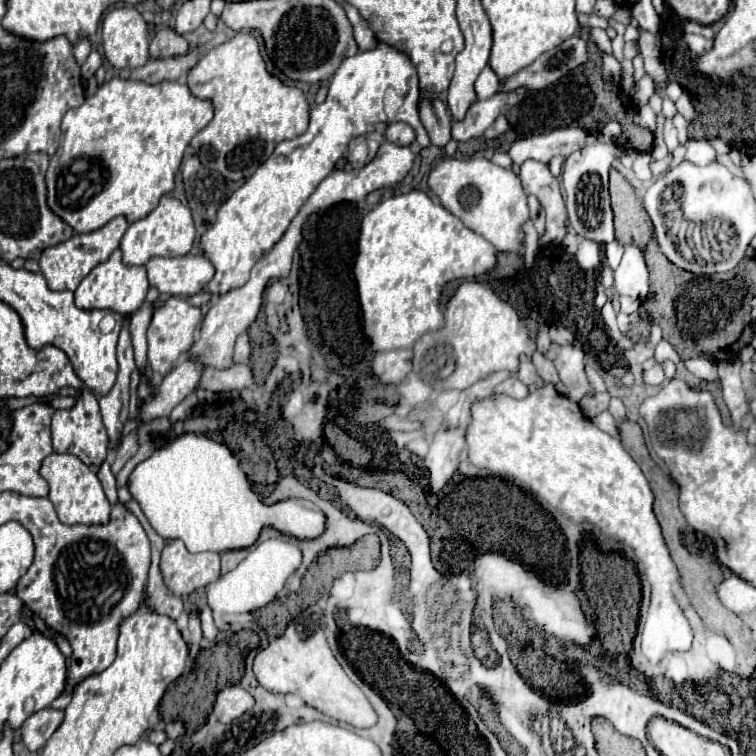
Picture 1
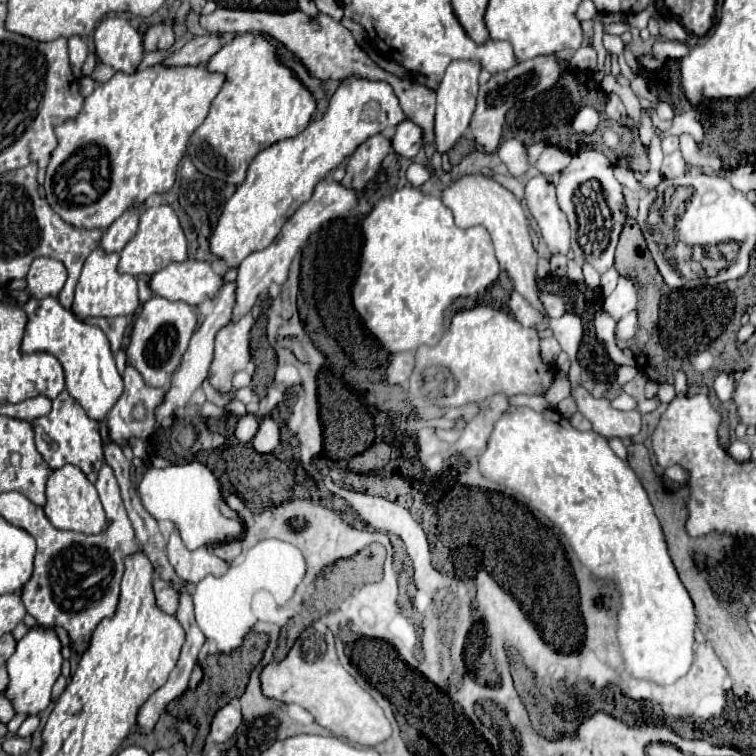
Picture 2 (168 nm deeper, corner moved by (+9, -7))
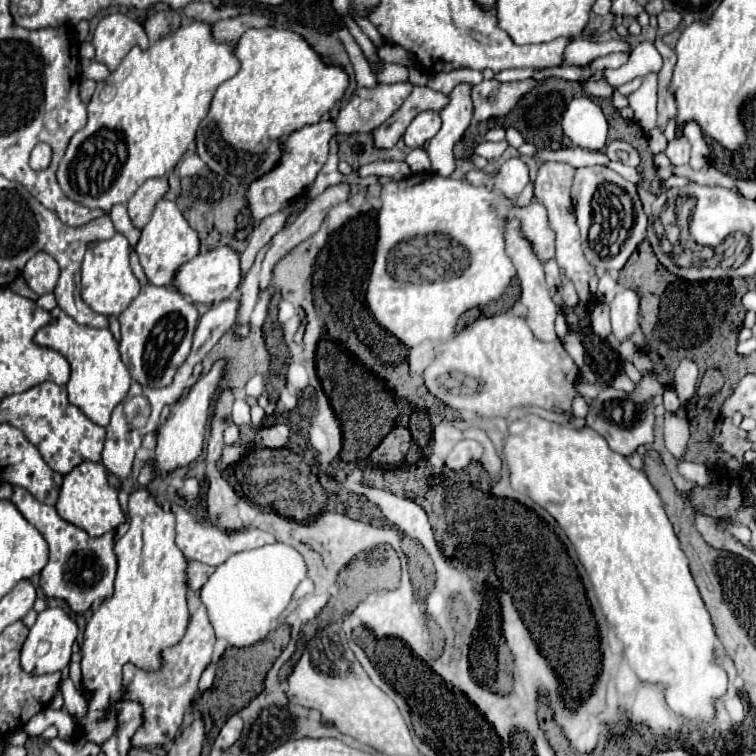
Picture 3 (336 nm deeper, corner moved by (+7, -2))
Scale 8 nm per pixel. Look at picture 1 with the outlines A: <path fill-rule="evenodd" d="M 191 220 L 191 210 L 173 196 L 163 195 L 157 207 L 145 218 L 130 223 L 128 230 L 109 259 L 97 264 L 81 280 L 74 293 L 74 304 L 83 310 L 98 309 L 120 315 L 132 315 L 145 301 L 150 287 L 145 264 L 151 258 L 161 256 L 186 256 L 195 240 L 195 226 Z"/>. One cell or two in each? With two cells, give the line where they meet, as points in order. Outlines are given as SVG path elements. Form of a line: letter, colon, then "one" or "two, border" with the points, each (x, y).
A: two, border (118, 249), (121, 252), (121, 260), (125, 264), (143, 265)

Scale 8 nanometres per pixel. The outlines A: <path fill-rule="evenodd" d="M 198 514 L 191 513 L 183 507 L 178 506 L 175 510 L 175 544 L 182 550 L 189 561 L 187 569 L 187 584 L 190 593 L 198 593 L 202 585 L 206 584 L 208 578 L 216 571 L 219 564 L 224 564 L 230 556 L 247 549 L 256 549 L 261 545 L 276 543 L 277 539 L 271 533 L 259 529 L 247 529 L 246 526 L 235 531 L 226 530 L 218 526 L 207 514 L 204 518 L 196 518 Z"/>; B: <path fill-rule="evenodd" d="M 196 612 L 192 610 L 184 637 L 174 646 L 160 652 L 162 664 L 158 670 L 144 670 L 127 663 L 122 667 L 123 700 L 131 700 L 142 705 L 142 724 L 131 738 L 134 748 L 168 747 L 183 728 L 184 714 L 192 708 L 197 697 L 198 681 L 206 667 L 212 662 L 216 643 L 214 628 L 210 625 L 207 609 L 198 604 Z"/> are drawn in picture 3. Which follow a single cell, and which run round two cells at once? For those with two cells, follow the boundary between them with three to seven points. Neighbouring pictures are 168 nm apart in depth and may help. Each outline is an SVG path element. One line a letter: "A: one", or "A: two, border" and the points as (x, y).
A: two, border (189, 561), (195, 559), (215, 567)
B: one

